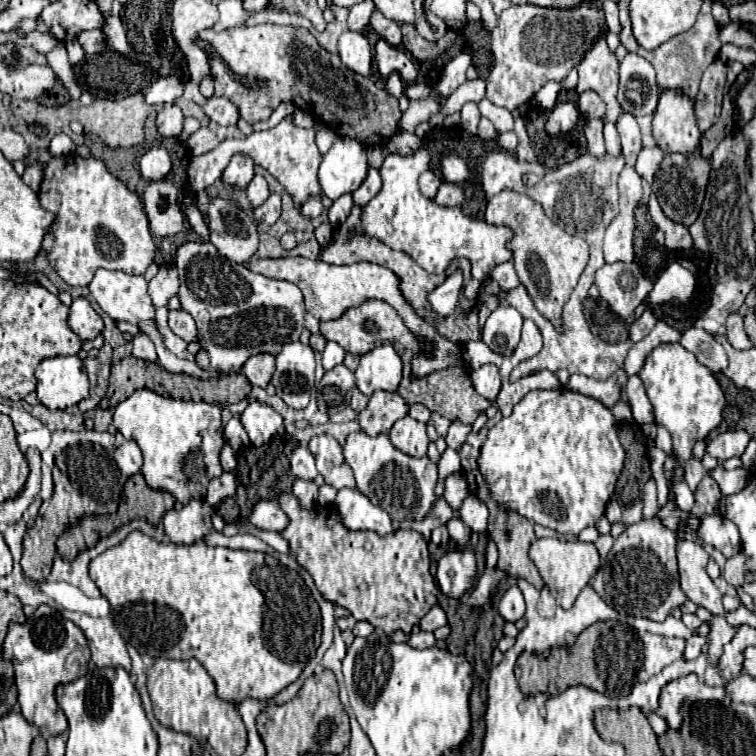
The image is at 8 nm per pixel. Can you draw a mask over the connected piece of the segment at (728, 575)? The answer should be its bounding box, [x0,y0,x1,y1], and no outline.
[723,553,745,589]

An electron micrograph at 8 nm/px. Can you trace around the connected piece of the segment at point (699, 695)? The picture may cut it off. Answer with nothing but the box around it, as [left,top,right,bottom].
[657,673,727,729]

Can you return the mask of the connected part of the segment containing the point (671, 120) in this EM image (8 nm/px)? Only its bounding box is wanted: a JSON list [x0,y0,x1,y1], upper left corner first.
[653,89,701,153]

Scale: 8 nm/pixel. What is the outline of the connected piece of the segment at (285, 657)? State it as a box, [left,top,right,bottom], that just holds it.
[89,531,321,703]

